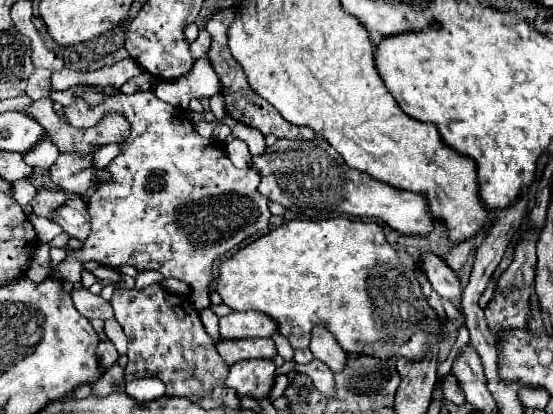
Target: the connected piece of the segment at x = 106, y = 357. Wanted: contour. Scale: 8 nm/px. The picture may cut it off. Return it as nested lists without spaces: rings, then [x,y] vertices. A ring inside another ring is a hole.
[[[102,340],[96,348],[96,354],[98,354],[98,360],[102,362],[102,368],[110,368],[118,360],[118,352],[110,340]]]

